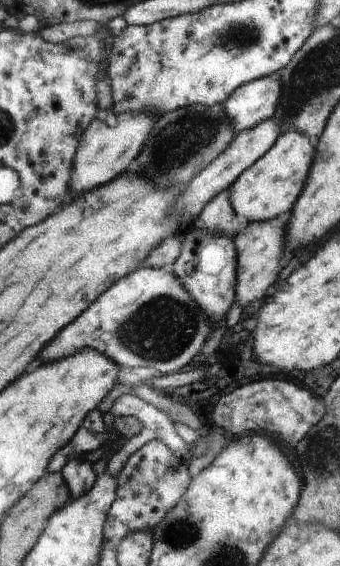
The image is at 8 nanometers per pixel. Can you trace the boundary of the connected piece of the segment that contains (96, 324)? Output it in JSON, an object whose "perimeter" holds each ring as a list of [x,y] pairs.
{"perimeter":[[[140,266],[112,285],[42,349],[38,363],[69,357],[87,346],[114,357],[122,368],[143,366],[160,373],[176,374],[199,359],[213,323],[181,280],[166,270]]]}

